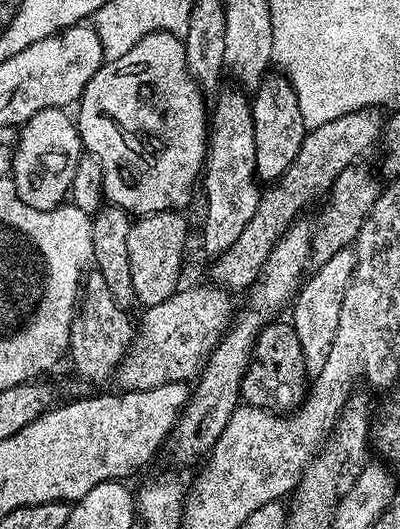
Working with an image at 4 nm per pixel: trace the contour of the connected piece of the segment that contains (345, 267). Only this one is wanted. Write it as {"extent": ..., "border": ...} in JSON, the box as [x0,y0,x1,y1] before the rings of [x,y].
{"extent":[290,247,356,377],"border":[[[352,247],[334,253],[330,261],[319,264],[315,268],[316,272],[313,270],[303,280],[291,304],[290,322],[298,333],[298,341],[302,341],[302,357],[306,361],[309,376],[315,377],[322,373],[326,360],[330,358],[330,349],[334,349],[334,333],[338,333],[338,313],[342,310],[342,297],[346,297],[346,289],[352,280],[355,264],[356,253]]]}

